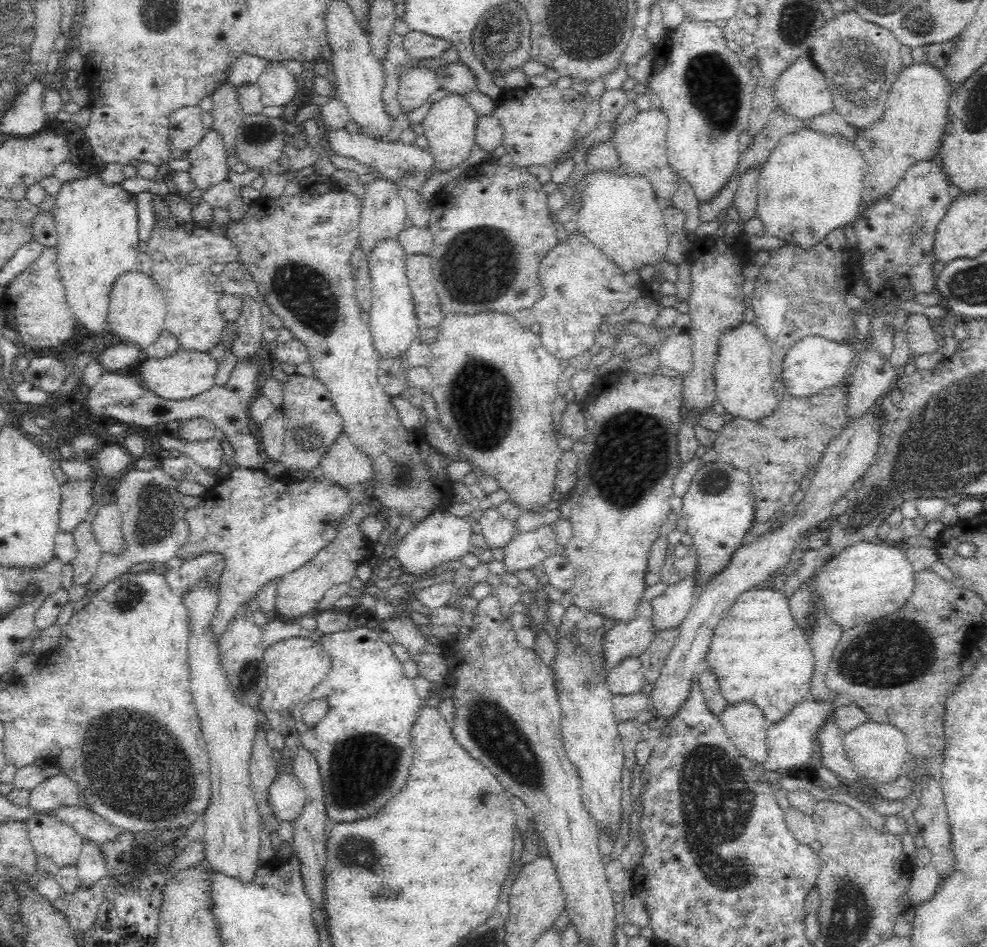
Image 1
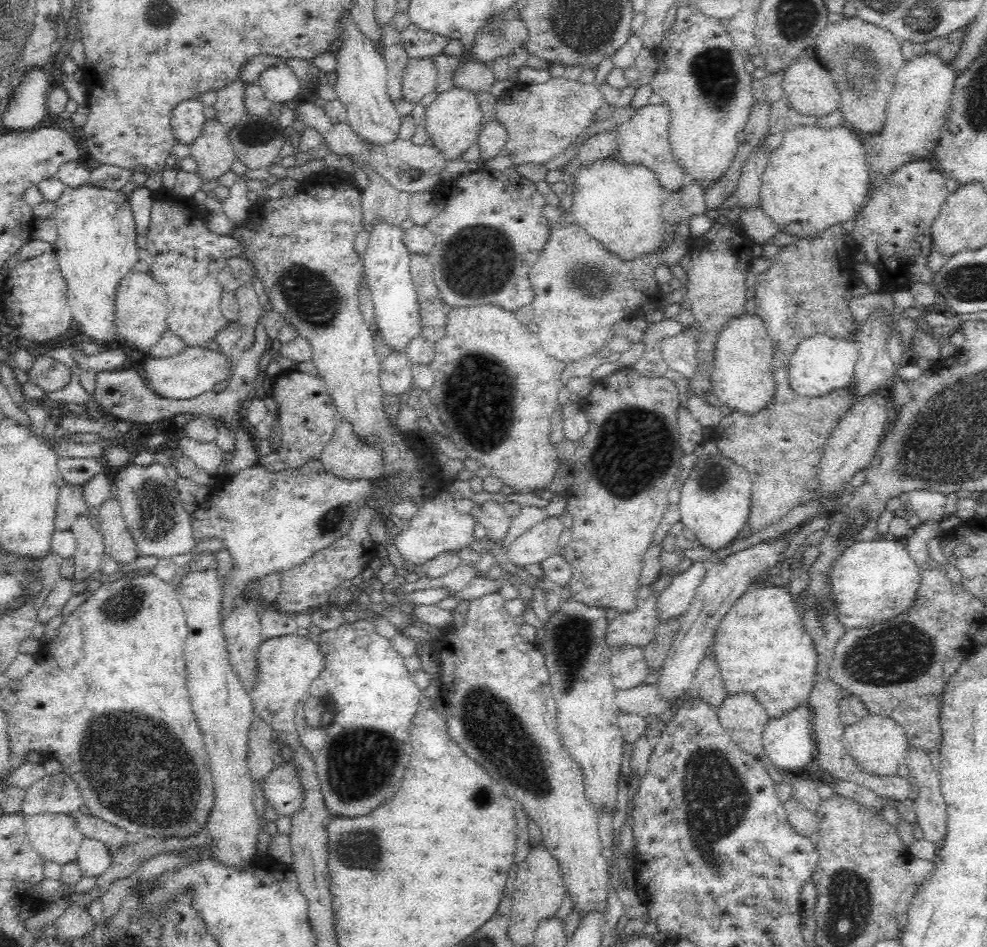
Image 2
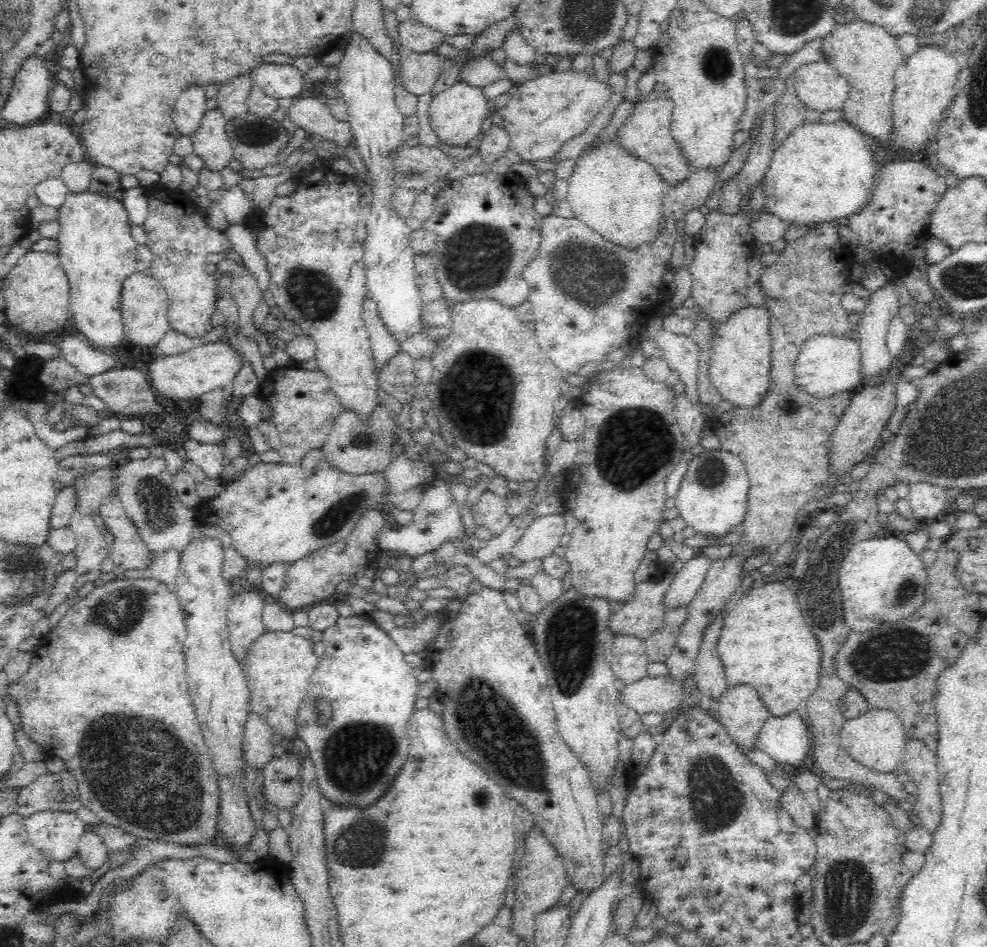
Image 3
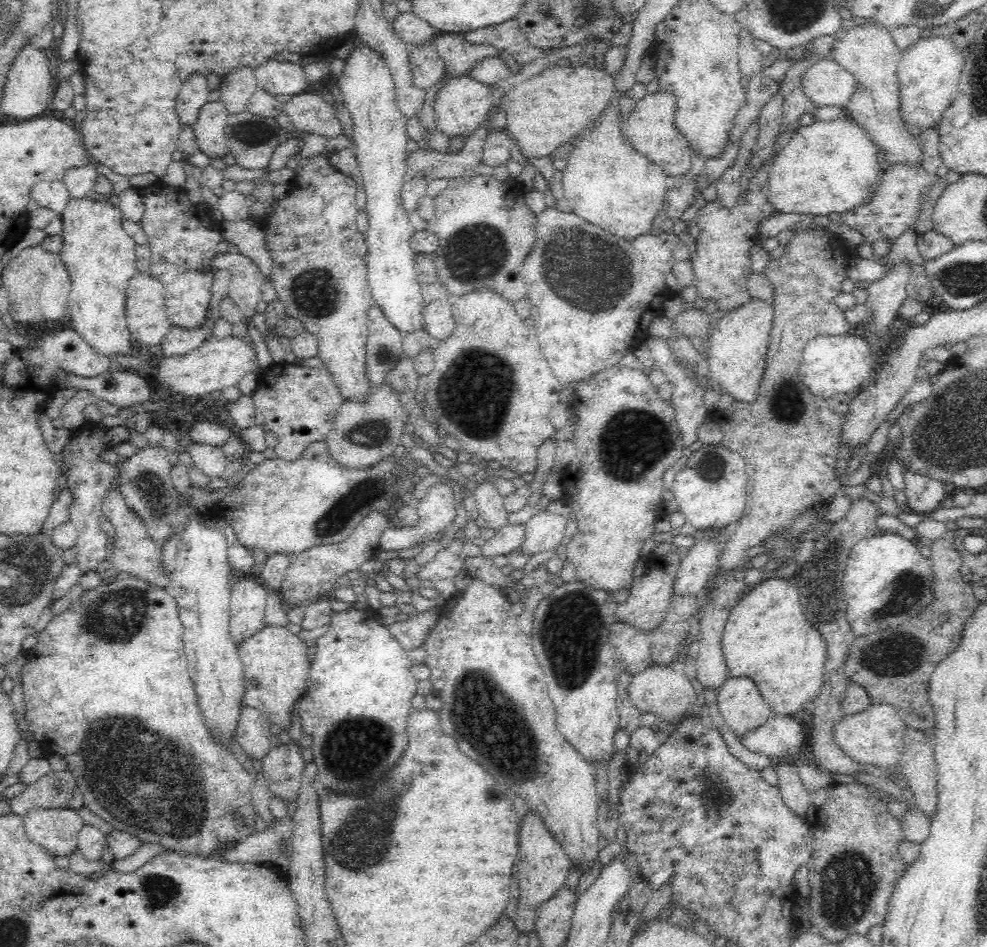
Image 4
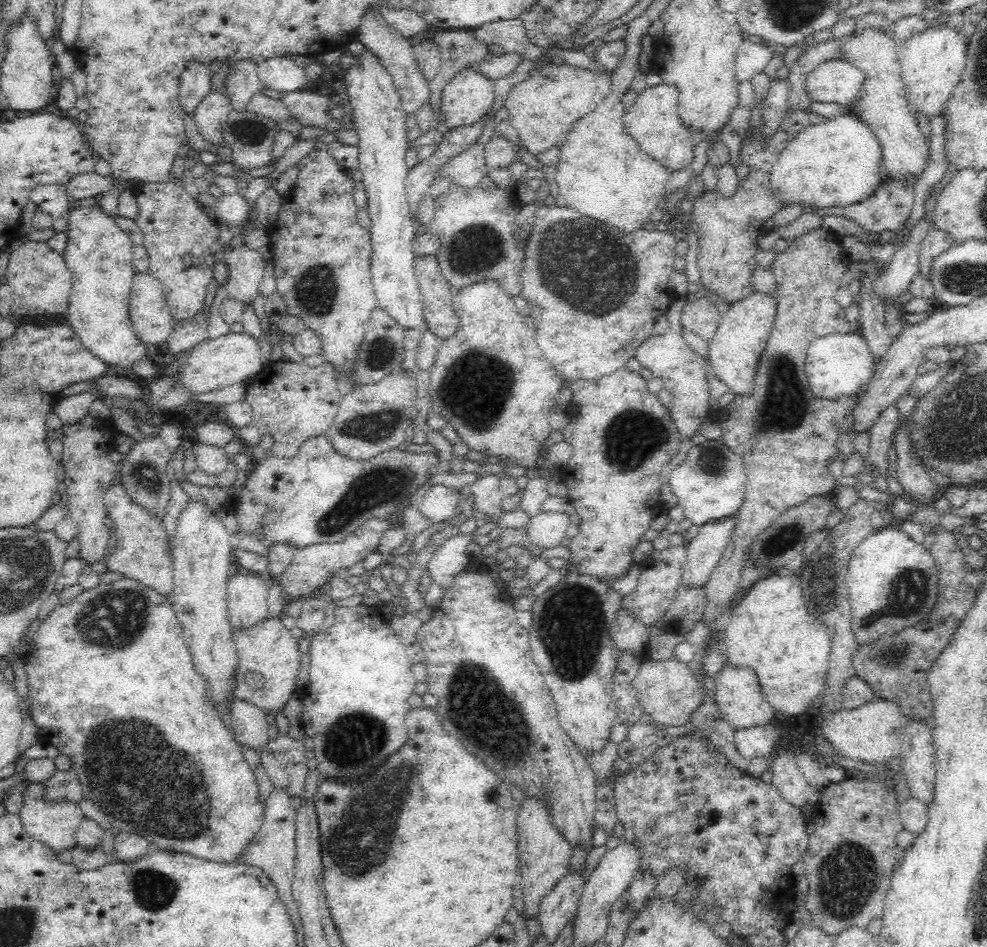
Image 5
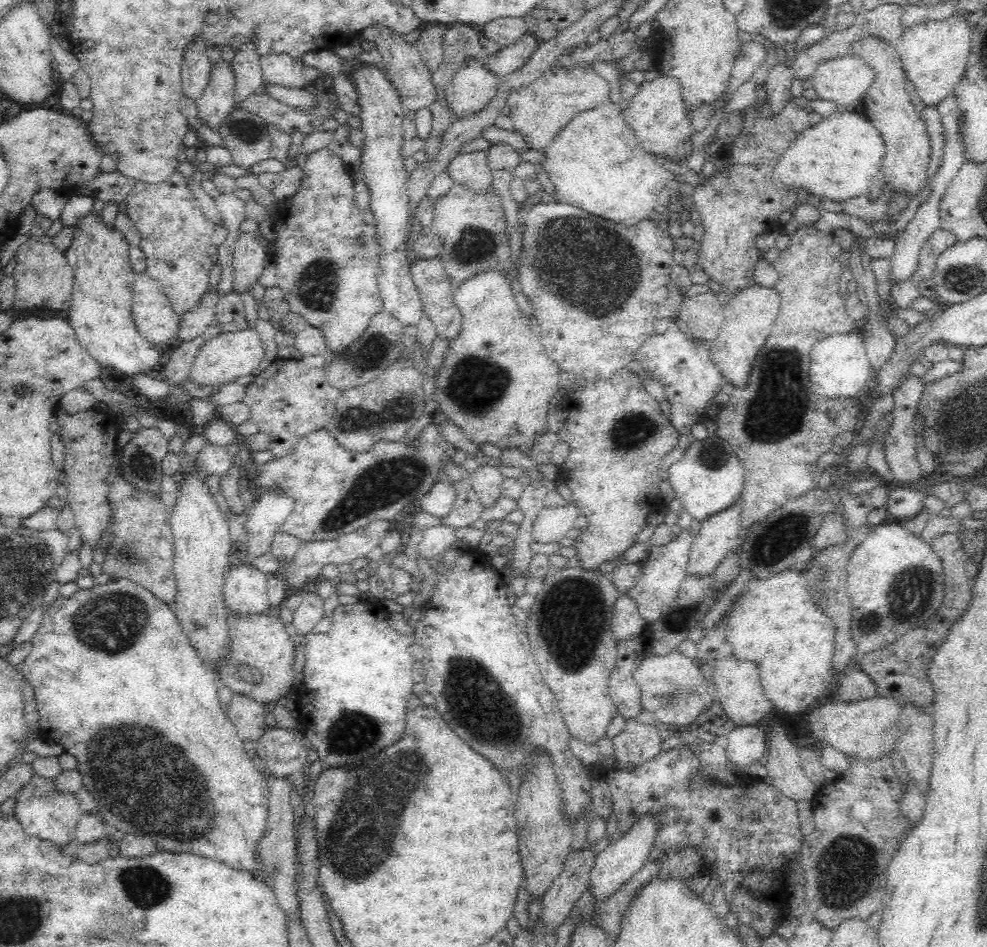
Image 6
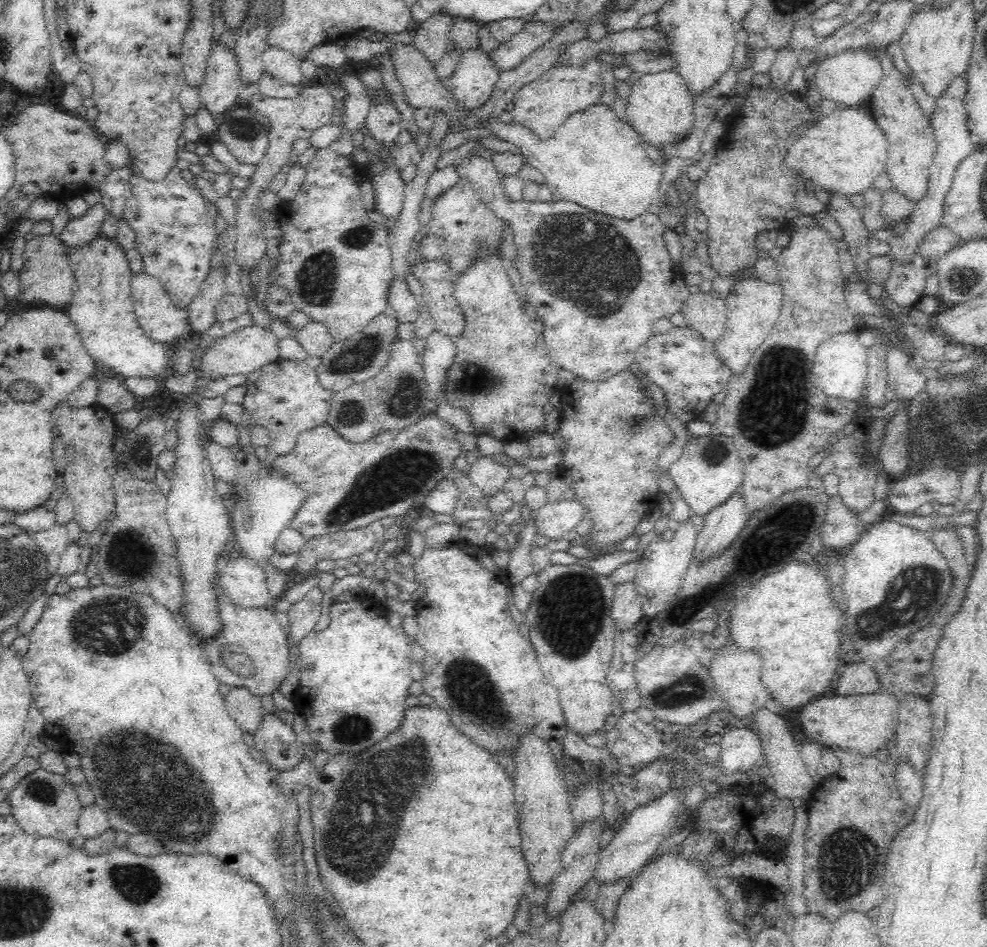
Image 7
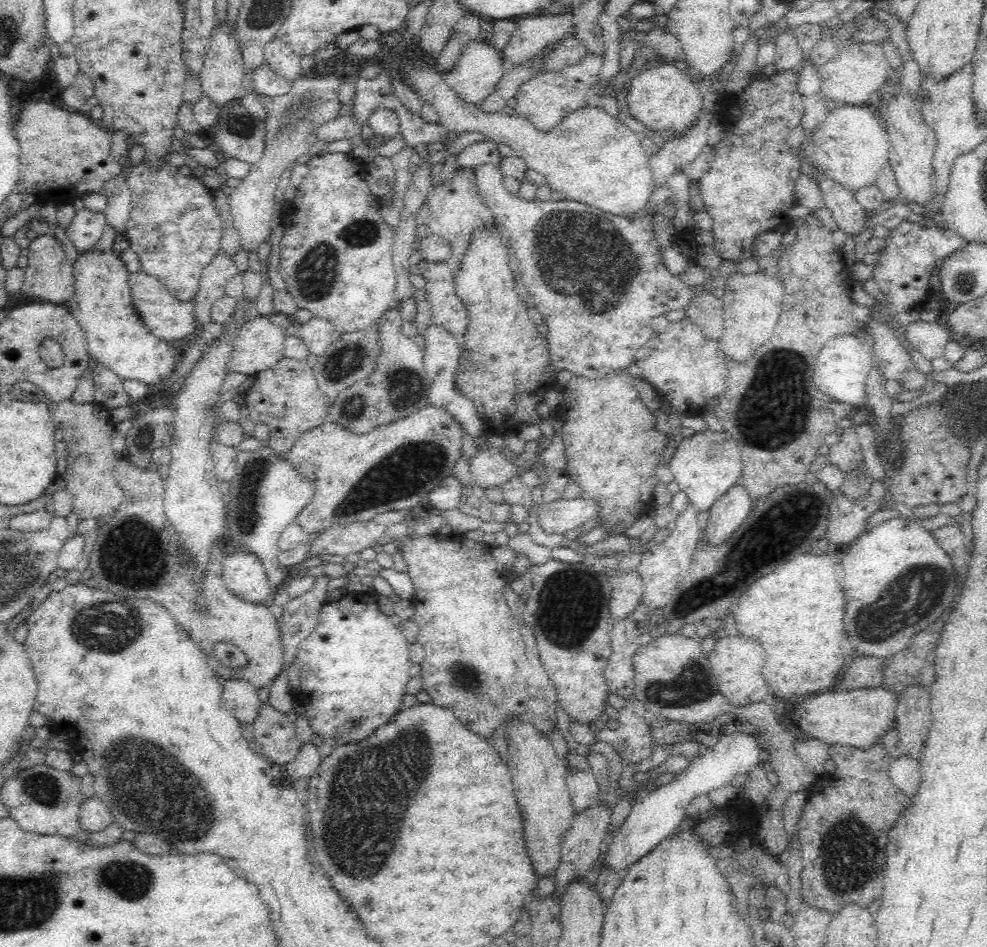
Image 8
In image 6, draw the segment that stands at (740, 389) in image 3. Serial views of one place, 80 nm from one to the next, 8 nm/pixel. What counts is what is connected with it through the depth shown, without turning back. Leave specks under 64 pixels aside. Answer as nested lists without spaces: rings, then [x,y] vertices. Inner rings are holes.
[[[746,286],[725,304],[725,322],[718,337],[710,342],[712,360],[716,368],[727,378],[729,385],[742,386],[748,382],[750,366],[764,346],[772,324],[780,310],[780,296],[767,286]]]

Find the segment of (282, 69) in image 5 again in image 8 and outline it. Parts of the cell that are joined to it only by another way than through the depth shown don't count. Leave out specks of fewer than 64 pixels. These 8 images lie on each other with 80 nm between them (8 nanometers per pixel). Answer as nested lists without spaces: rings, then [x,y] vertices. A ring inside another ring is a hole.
[[[274,36],[264,47],[264,59],[269,67],[282,77],[286,77],[291,83],[304,71],[300,67],[301,55],[296,54],[294,49],[281,38]]]

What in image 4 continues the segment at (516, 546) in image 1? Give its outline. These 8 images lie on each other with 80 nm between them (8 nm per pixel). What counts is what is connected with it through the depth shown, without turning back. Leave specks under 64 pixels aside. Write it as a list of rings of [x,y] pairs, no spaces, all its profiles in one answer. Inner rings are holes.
[[[548,511],[536,512],[525,522],[525,539],[522,543],[522,552],[534,555],[544,550],[552,550],[561,546],[568,520]]]

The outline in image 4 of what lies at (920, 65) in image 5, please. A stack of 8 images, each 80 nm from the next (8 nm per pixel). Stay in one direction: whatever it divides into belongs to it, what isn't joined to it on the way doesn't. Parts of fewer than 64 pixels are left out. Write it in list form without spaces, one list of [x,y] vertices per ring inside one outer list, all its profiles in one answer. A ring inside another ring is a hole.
[[[937,34],[936,36],[920,36],[912,46],[901,51],[900,62],[897,66],[901,115],[912,134],[920,136],[922,128],[933,128],[936,122],[940,122],[944,110],[956,92],[964,65],[965,51],[960,51],[947,36],[938,36]]]

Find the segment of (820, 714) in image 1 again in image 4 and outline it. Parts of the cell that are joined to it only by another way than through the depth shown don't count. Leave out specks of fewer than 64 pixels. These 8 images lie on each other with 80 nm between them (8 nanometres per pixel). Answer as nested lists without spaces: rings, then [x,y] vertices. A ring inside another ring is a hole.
[[[789,715],[786,718],[770,718],[763,726],[738,736],[744,748],[752,753],[790,759],[800,752],[805,742],[803,728]]]

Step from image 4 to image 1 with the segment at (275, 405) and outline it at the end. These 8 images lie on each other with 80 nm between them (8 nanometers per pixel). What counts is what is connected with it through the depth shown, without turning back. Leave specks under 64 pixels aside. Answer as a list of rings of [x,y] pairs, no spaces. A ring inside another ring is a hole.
[[[295,372],[282,382],[282,411],[285,435],[280,461],[292,471],[311,472],[320,462],[343,428],[343,418],[334,408],[325,384],[316,376],[302,376]]]

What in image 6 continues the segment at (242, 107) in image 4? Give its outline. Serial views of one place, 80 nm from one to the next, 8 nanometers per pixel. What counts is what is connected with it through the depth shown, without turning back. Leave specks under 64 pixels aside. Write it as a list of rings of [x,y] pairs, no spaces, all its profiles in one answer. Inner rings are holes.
[[[251,38],[236,49],[231,65],[235,73],[234,96],[237,105],[263,84],[260,60],[261,54]]]

